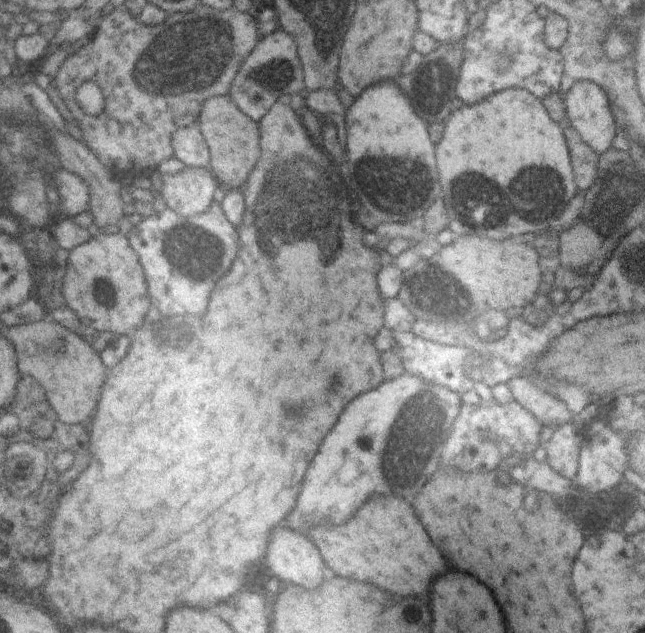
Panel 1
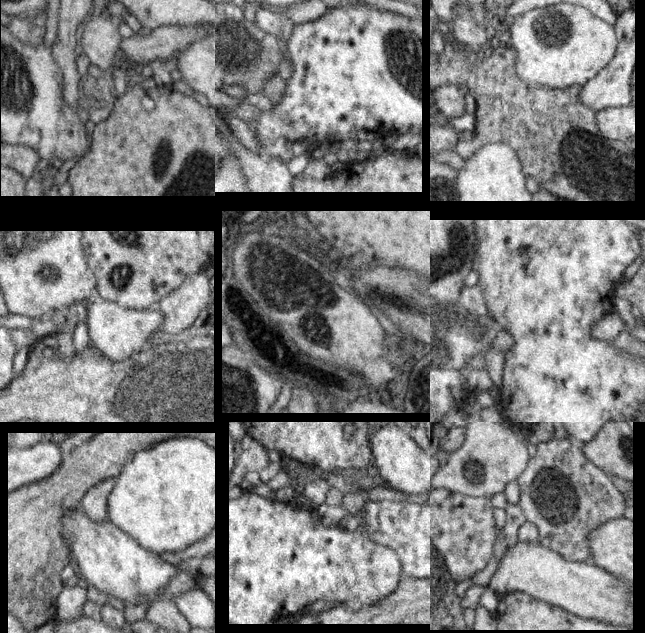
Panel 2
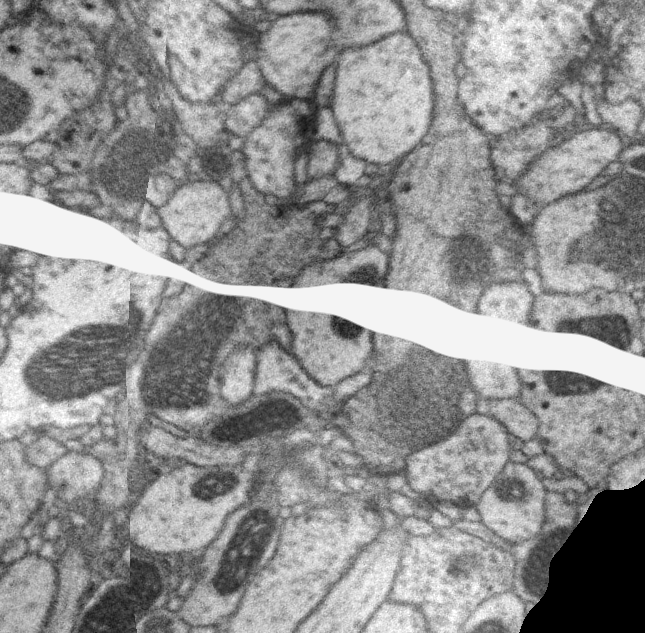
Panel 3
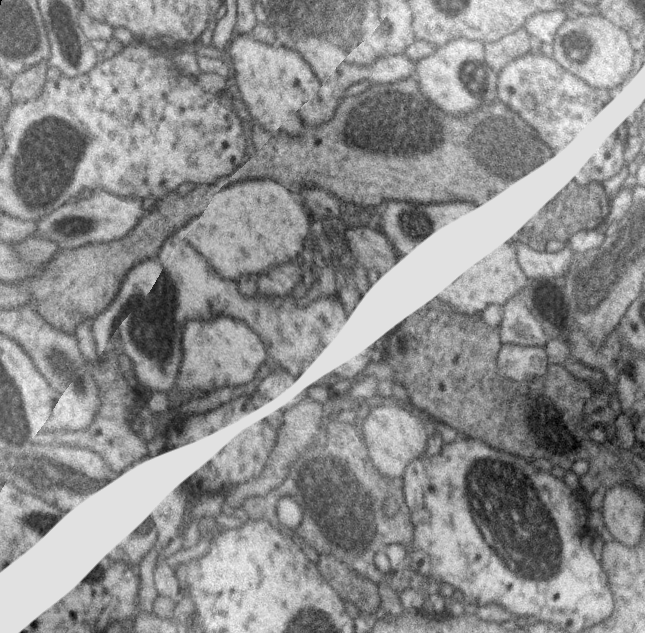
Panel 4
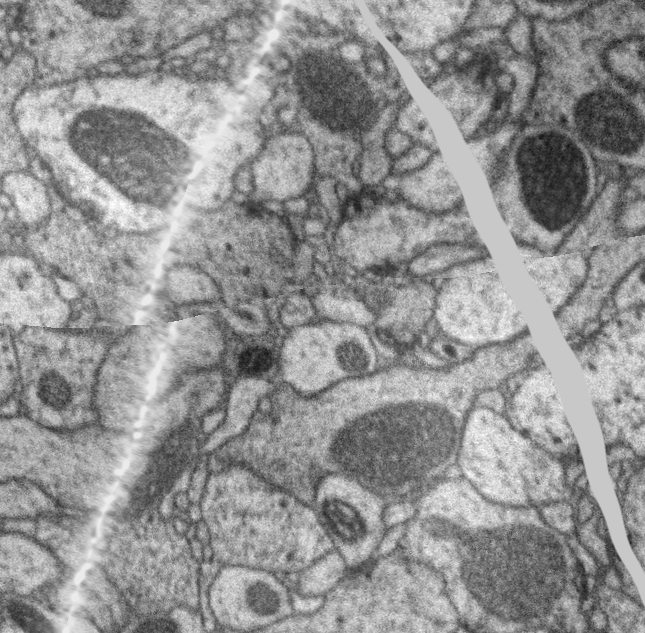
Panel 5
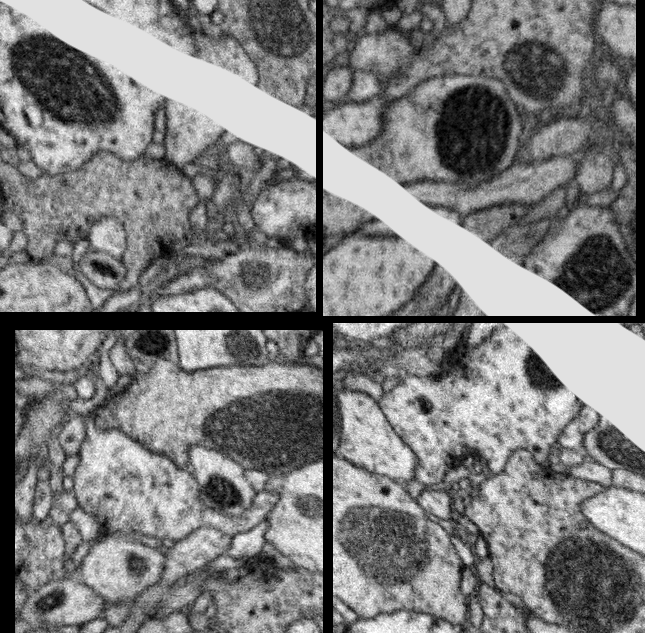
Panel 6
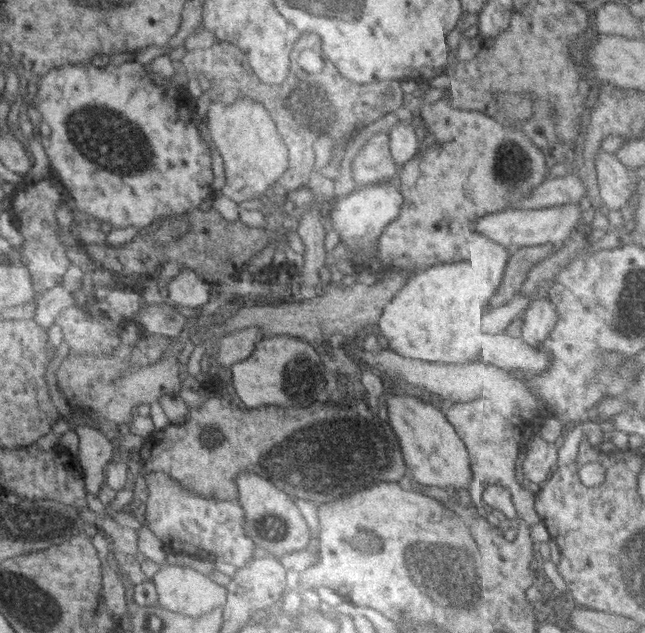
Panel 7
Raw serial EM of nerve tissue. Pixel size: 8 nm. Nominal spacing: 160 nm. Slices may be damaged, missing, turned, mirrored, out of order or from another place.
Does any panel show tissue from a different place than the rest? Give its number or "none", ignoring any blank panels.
1

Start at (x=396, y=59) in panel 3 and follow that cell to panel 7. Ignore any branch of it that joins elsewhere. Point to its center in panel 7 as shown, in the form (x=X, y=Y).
(x=445, y=315)

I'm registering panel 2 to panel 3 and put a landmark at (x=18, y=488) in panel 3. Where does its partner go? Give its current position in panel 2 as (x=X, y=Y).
(x=138, y=106)

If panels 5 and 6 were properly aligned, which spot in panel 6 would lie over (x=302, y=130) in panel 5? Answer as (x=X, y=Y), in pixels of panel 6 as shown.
(x=255, y=57)

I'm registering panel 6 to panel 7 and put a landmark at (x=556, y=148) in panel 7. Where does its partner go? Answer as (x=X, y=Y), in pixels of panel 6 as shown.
(x=522, y=104)

